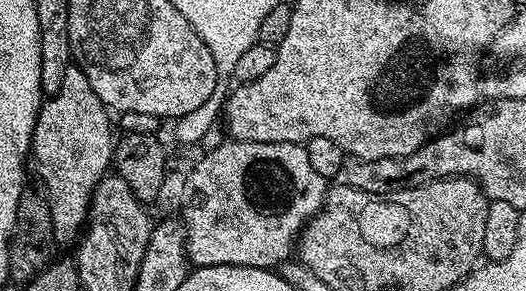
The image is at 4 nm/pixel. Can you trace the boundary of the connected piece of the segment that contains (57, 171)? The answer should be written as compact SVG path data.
M70 64L67 68L63 88L41 103L33 133L31 158L37 161L37 174L45 185L56 245L72 247L82 237L89 220L93 193L102 178L110 173L115 137L109 127L109 117L110 111L101 103L99 96L95 96L91 80L87 80L77 64Z

